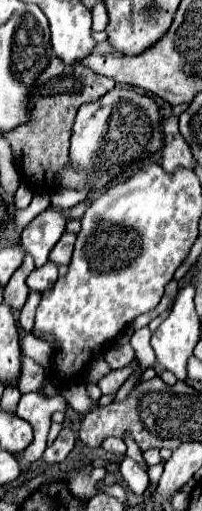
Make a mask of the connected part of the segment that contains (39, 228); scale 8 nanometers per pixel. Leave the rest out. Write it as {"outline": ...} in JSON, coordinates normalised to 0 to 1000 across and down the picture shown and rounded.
{"outline":[[[238,407],[208,419],[188,419],[119,446],[99,477],[139,497],[158,497],[178,524],[238,513],[238,497],[317,458],[317,446],[327,446],[327,431],[317,423],[297,427],[297,415],[267,407]]]}

